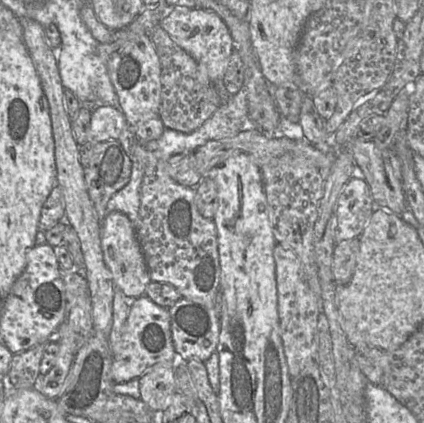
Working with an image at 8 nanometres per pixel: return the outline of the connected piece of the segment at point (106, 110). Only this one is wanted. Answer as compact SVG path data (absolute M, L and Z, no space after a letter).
M98 106L91 111L88 141L99 143L118 140L124 129L130 128L124 114L111 106Z

